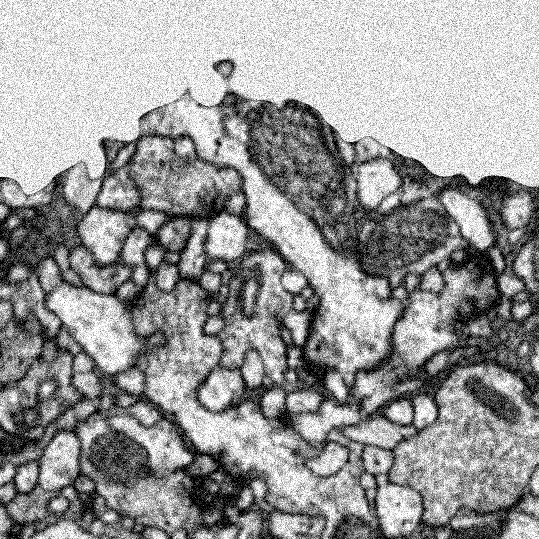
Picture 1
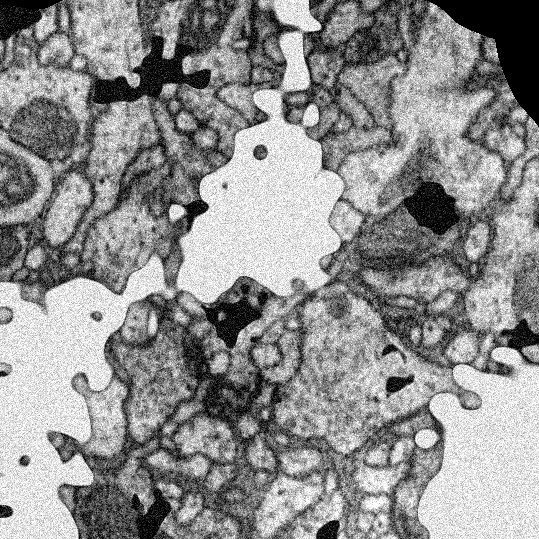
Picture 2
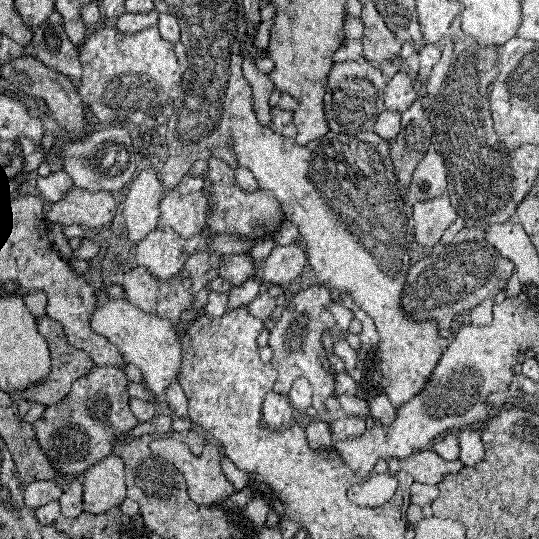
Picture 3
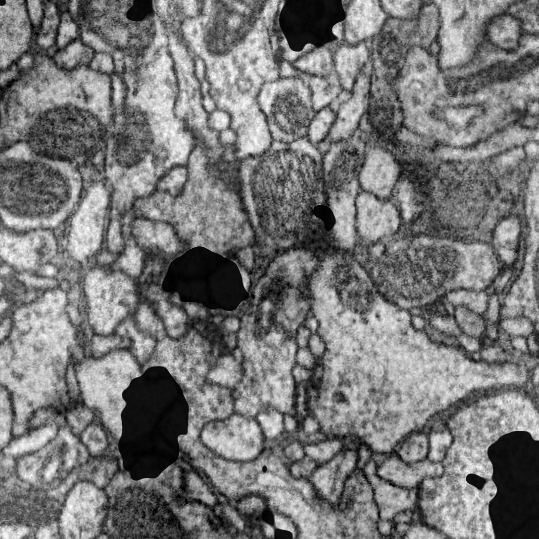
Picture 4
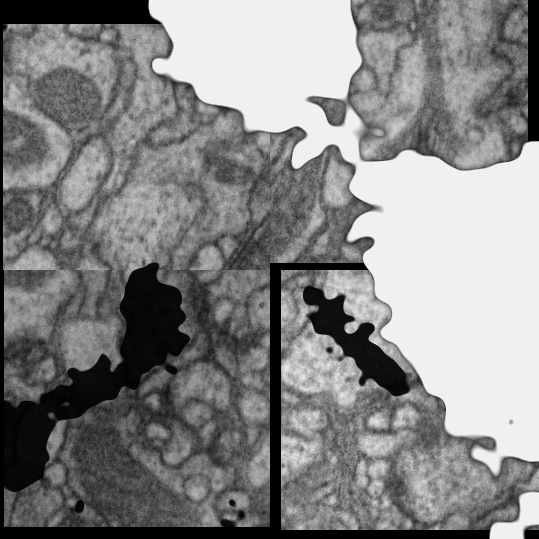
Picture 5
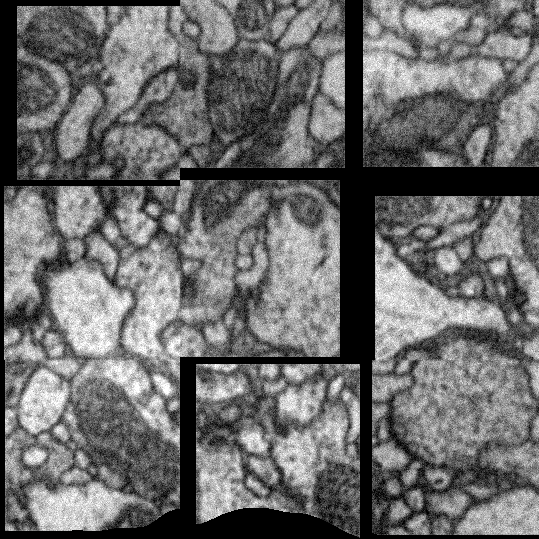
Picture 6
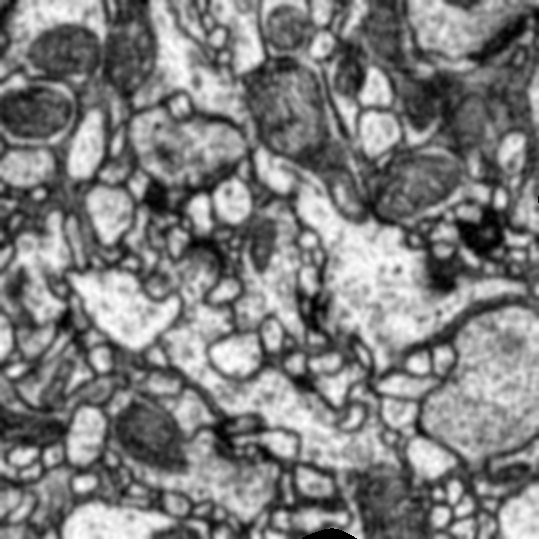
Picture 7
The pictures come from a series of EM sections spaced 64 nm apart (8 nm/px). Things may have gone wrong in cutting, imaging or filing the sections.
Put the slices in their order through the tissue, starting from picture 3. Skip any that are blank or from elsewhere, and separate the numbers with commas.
3, 1, 7, 4, 6, 2, 5

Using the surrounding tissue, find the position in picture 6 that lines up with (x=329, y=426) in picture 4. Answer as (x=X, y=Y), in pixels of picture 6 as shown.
(x=266, y=335)

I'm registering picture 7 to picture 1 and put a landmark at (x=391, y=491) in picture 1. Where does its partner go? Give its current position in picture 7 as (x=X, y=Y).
(x=415, y=441)

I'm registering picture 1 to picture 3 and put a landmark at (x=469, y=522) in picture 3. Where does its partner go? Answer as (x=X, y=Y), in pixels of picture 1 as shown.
(x=423, y=485)

